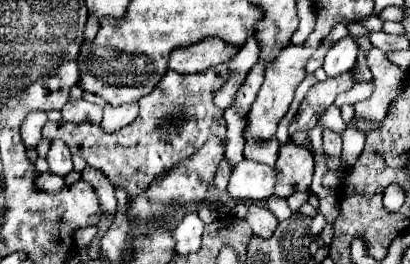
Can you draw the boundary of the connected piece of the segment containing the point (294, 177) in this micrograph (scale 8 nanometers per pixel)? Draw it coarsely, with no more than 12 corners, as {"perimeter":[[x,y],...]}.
{"perimeter":[[280,147],[274,195],[290,197],[310,189],[312,151]]}

